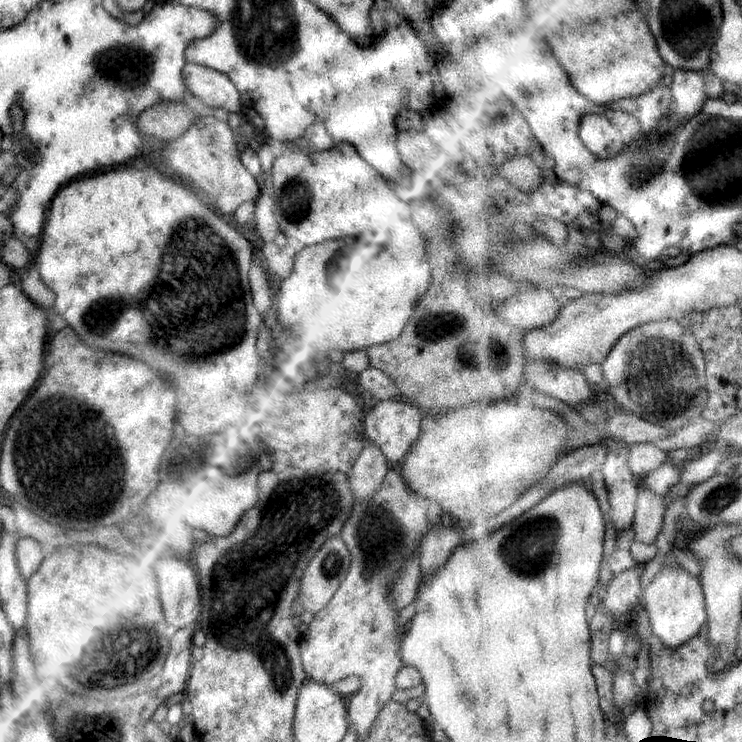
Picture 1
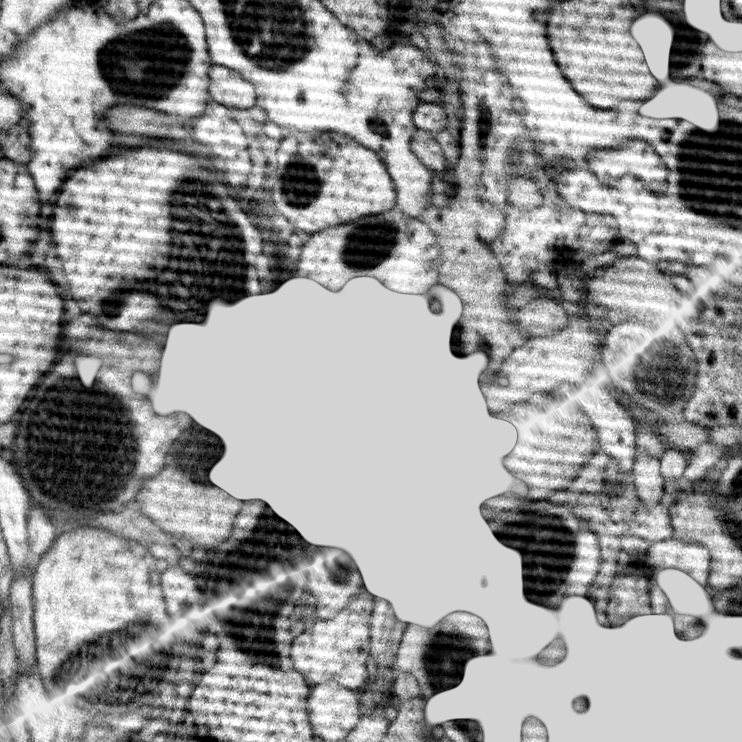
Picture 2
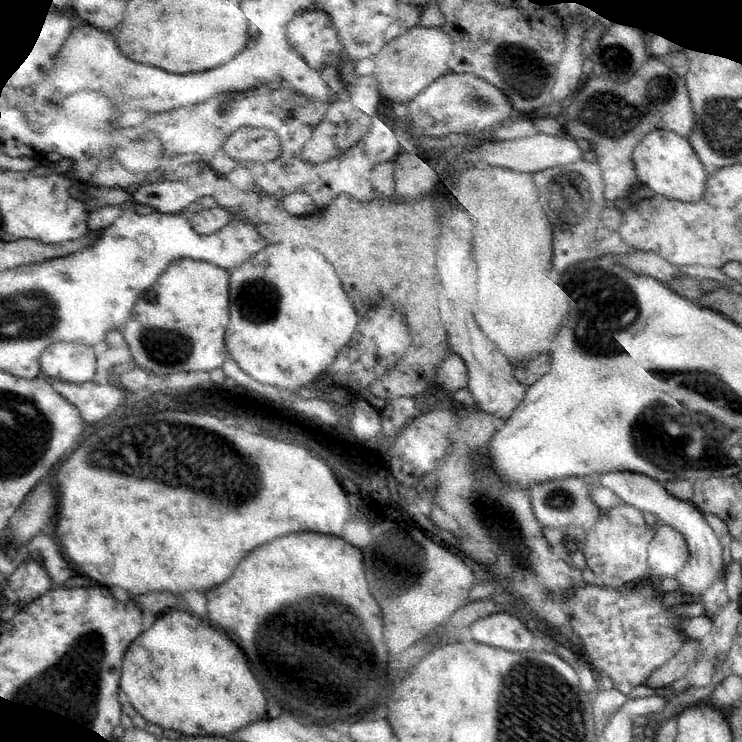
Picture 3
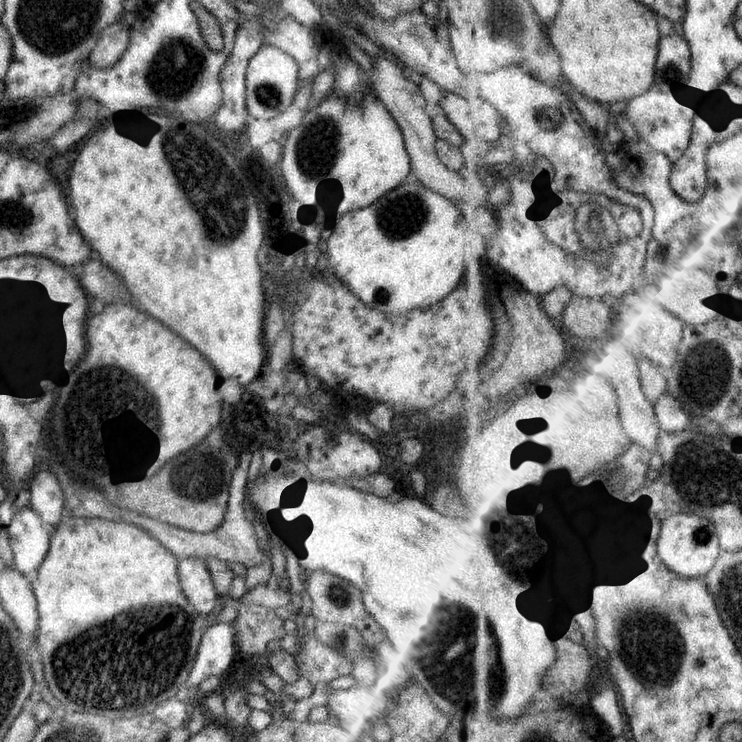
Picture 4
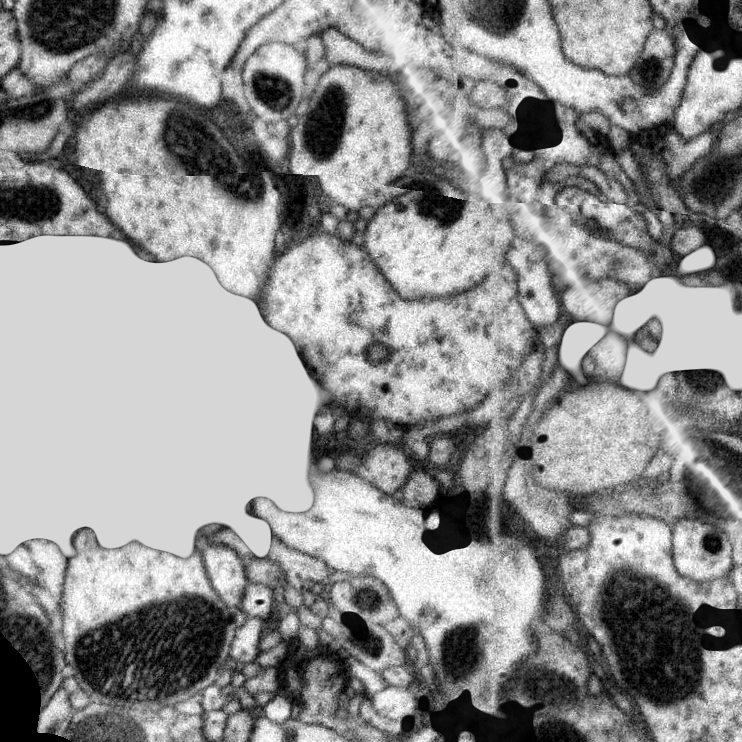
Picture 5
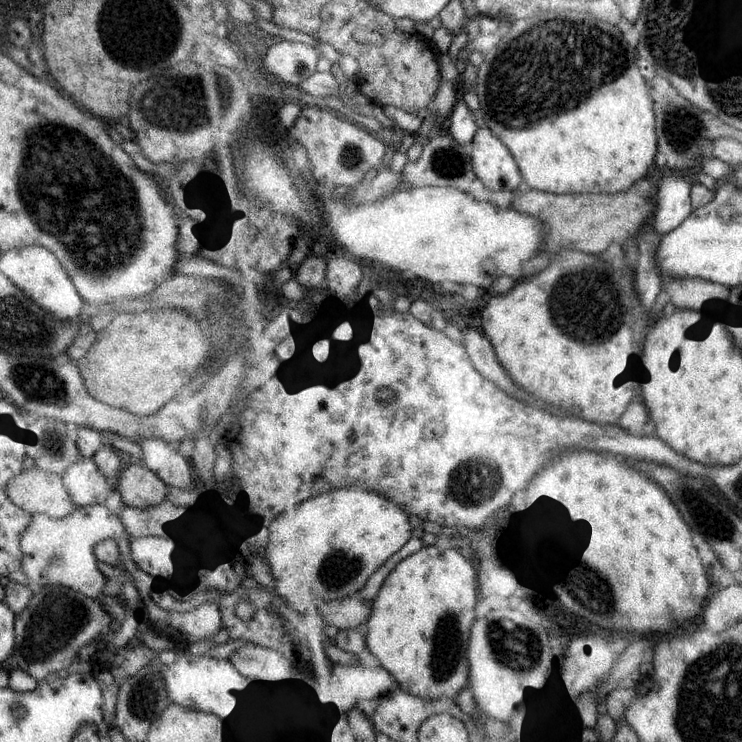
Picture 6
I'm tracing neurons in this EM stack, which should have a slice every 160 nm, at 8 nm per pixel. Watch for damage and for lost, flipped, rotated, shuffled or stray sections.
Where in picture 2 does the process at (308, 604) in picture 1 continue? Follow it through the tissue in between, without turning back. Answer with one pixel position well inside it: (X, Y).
(335, 578)

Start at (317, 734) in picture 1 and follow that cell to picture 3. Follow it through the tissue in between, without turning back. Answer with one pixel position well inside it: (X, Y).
(667, 554)

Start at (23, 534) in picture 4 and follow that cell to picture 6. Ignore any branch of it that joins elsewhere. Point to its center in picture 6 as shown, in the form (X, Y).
(673, 206)

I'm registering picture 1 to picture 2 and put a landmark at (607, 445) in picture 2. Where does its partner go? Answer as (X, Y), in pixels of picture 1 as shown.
(608, 440)

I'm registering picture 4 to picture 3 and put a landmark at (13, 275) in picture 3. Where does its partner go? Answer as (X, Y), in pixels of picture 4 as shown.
(305, 0)

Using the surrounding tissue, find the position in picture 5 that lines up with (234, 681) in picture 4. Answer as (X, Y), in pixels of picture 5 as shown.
(257, 683)

